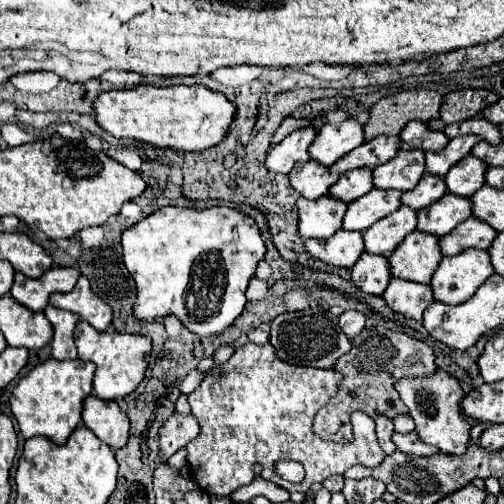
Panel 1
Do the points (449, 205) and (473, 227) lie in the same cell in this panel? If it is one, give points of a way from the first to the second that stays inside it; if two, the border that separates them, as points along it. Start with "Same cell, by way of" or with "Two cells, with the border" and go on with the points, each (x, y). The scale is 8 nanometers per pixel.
Two cells, with the border (440, 237), (446, 236), (451, 230), (454, 230), (472, 215)

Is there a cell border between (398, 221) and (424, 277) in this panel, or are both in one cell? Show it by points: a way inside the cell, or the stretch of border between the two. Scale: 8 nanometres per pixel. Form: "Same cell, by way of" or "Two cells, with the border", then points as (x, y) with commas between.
Two cells, with the border (388, 257), (395, 251), (395, 248), (399, 247), (399, 244), (402, 244), (402, 241), (408, 235), (411, 235), (411, 232), (415, 232), (417, 229)

